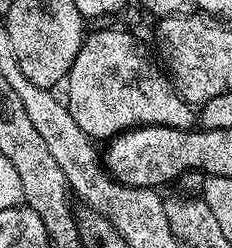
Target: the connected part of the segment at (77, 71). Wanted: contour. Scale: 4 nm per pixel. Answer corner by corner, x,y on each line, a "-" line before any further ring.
100,28
85,35
78,58
74,58
74,66
68,71
66,103
74,122
78,122
93,141
107,141
131,128
170,126
186,130
197,127
197,109
180,97
161,65
153,60
130,33
120,28

